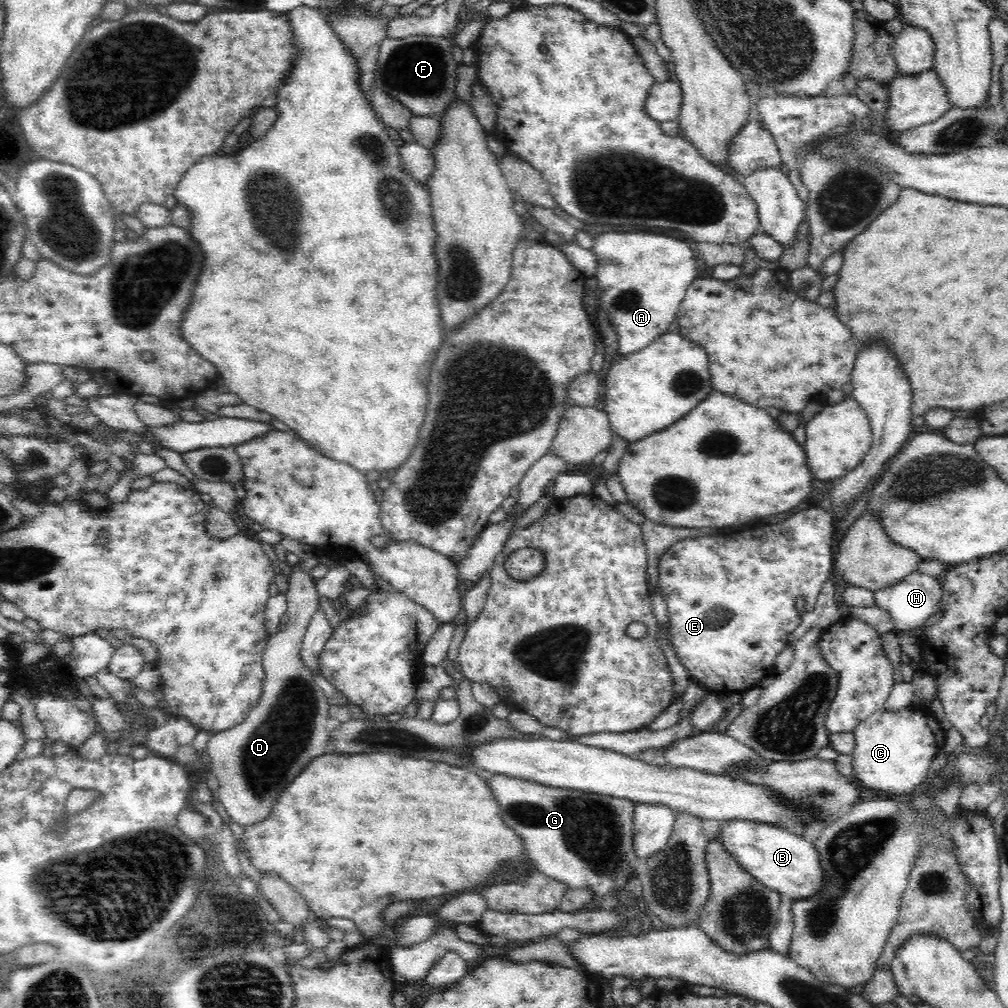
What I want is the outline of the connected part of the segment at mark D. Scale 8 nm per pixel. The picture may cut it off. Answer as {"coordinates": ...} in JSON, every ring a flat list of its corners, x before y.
{"coordinates":[[298,562,289,575,287,599,288,623,267,642,263,652,264,686,256,706,243,723,217,732,205,748,211,775,219,782,218,798,230,818,240,826,264,820,279,794,314,758,328,752,329,732,334,709,316,685,312,671,301,659,301,646,309,621,320,608,315,579]]}

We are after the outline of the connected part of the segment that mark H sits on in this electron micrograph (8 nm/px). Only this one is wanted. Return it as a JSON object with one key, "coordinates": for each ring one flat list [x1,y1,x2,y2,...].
{"coordinates":[[913,572,906,578,896,581,896,584,876,591,875,605,890,615,897,631,916,630,925,623,932,614,938,612,942,598,940,576,930,576,924,573]]}

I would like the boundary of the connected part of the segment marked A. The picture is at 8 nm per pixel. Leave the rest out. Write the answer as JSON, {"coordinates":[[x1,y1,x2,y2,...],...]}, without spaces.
{"coordinates":[[604,232,593,239,593,251,597,260,595,276,598,280,598,309,604,310,617,332,618,350,616,355,623,357,652,344,656,337,667,332,674,324,681,302,688,288,694,282,696,260,694,250,685,241,662,236,662,234,642,234,642,232]]}

